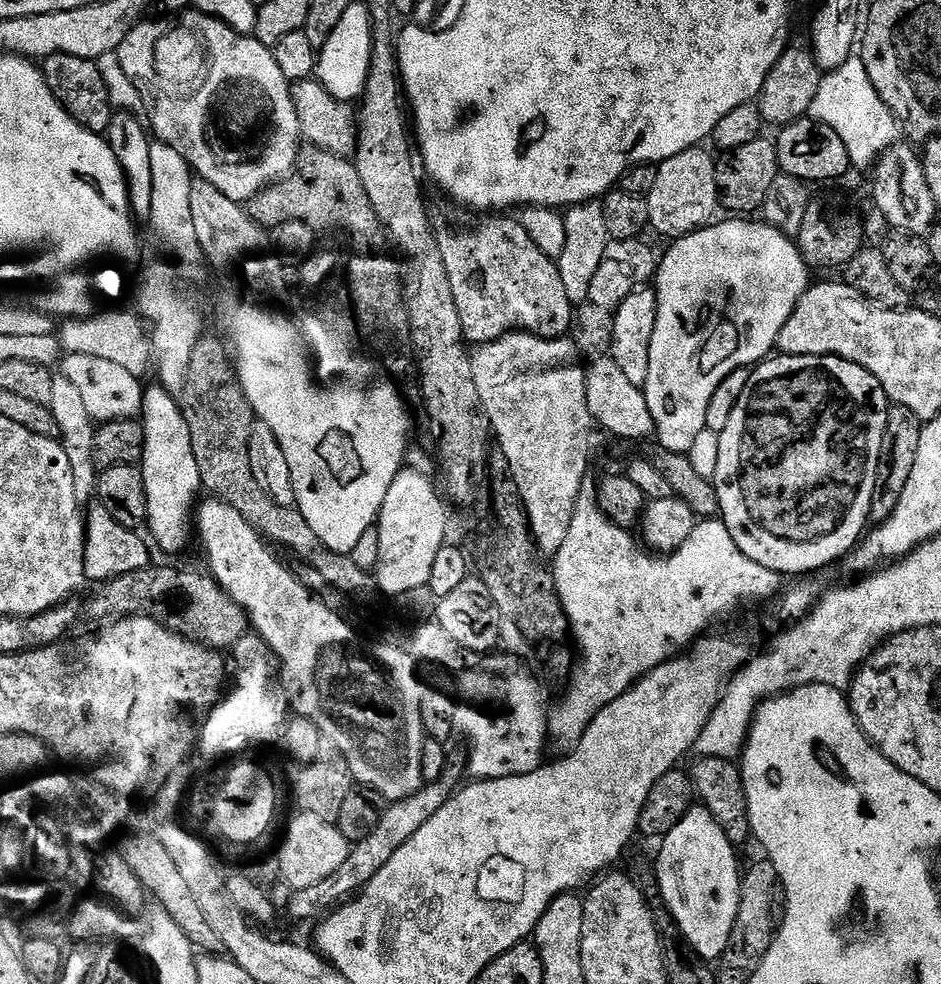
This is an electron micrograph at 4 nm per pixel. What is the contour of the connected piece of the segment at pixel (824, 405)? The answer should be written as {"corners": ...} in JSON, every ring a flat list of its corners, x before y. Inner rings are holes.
{"corners":[[776,354,755,365,750,371,750,382,746,382,746,390,742,390,742,398,738,398,738,406,734,406,734,414,730,414,730,422,726,422,726,430,719,432,718,470,714,481,720,503,718,516,723,520,726,530,730,530,734,546,738,546,738,550,742,550,742,554,746,554,750,562,758,562,758,566,766,566,766,570,774,570,784,578,804,578,807,577,804,576,807,572,828,568,835,560,843,561,860,543,870,524,870,498,874,498,874,478,878,474,882,434,886,434,889,407,890,401,886,390,882,390,882,382,878,382,878,378,870,374,870,370,849,360,843,360,841,356]]}

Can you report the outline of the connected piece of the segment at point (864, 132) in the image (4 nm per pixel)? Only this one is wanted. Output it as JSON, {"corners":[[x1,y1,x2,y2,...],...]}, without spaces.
{"corners":[[856,54,849,56,848,61,841,68,831,69,821,79,818,94,814,94,810,116,813,120,826,122,826,126,830,126,830,130,836,131,838,138,846,142,846,154,850,154,850,162,856,170,871,169,887,148,891,148,902,136,902,129,900,123,896,121,895,114,888,109,886,102,882,102,878,90,874,90,874,82,870,82,870,74,866,74,866,66]]}

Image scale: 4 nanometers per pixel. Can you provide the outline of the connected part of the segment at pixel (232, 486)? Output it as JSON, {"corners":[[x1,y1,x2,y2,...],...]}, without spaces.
{"corners":[[208,334,194,346,194,354,190,357,190,374,186,374,186,386,179,393,178,401,186,418,186,426,190,426,190,442,198,462,200,482,209,497,238,510,238,514,242,514,242,518,246,518,246,522,250,522,250,526,267,541,285,544,304,562,311,561,308,559,319,552,322,553,321,565,338,560,337,553,322,551,320,539,314,530,310,530,310,522,306,522,299,508,278,506,278,502,274,502,274,498,270,498,270,494,258,486,258,478,254,478,254,470,250,470,250,434,254,427,252,407,236,376,223,339,216,337,215,340]]}

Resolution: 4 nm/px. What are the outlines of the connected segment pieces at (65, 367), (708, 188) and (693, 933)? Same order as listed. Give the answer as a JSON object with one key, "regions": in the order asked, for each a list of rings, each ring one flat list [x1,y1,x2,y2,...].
{"regions":[[[67,354,60,360,58,371,64,376,63,379,70,386,79,391,80,397,84,399,86,414,93,422,107,422,109,420,134,420,144,411,144,389,141,377,130,374,118,362,110,362,110,358,90,358,90,354]],[[700,146,687,148,682,150,682,154,674,154,674,158,660,161,654,190,650,190,646,198,653,233,679,238,713,223,715,216,712,215,720,204,720,191,716,181,716,160,704,150]],[[693,806,684,818,669,833,659,841,660,857,654,860,656,883,660,885,660,899,676,919,679,935,687,940,691,948,701,960,719,961,730,942,730,934,734,930,734,922,738,918,740,905,740,882,742,879,742,864,736,861,738,848,726,838,722,826,703,806]]]}

